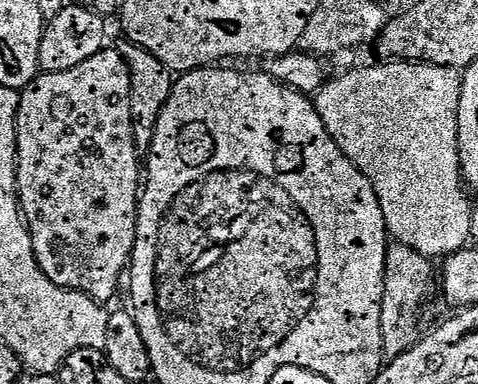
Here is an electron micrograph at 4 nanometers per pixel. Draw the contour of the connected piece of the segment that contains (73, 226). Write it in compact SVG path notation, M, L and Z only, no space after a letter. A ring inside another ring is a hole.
M105 50L94 54L82 66L65 72L45 72L36 77L27 88L20 92L20 105L16 115L16 191L20 193L20 211L32 235L32 249L41 270L60 288L70 292L83 292L91 300L109 302L120 288L120 279L125 279L132 251L136 245L136 213L140 207L142 191L142 156L135 143L130 142L130 113L128 95L132 89L132 79L128 73L128 63L119 51Z

